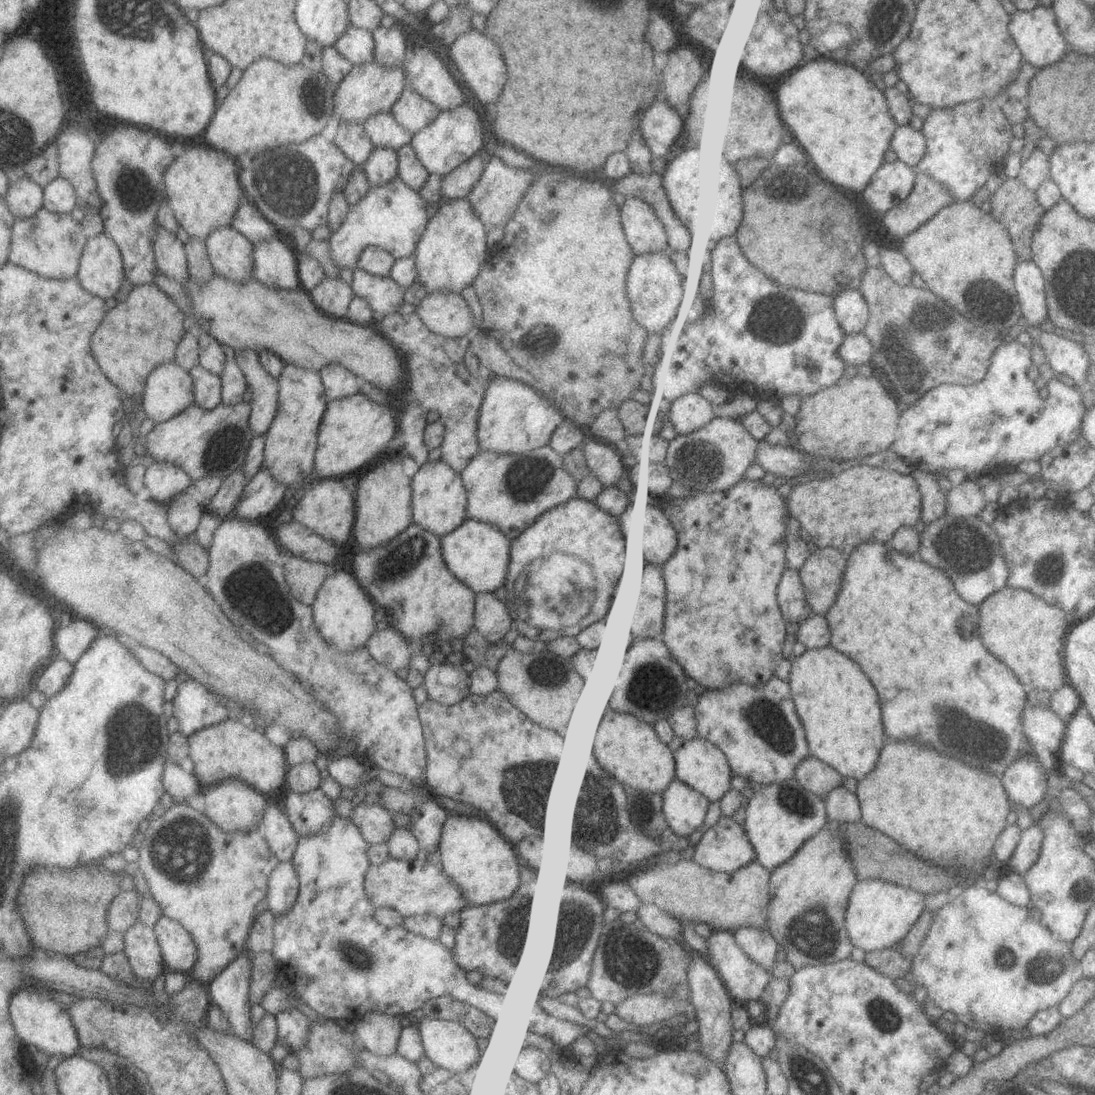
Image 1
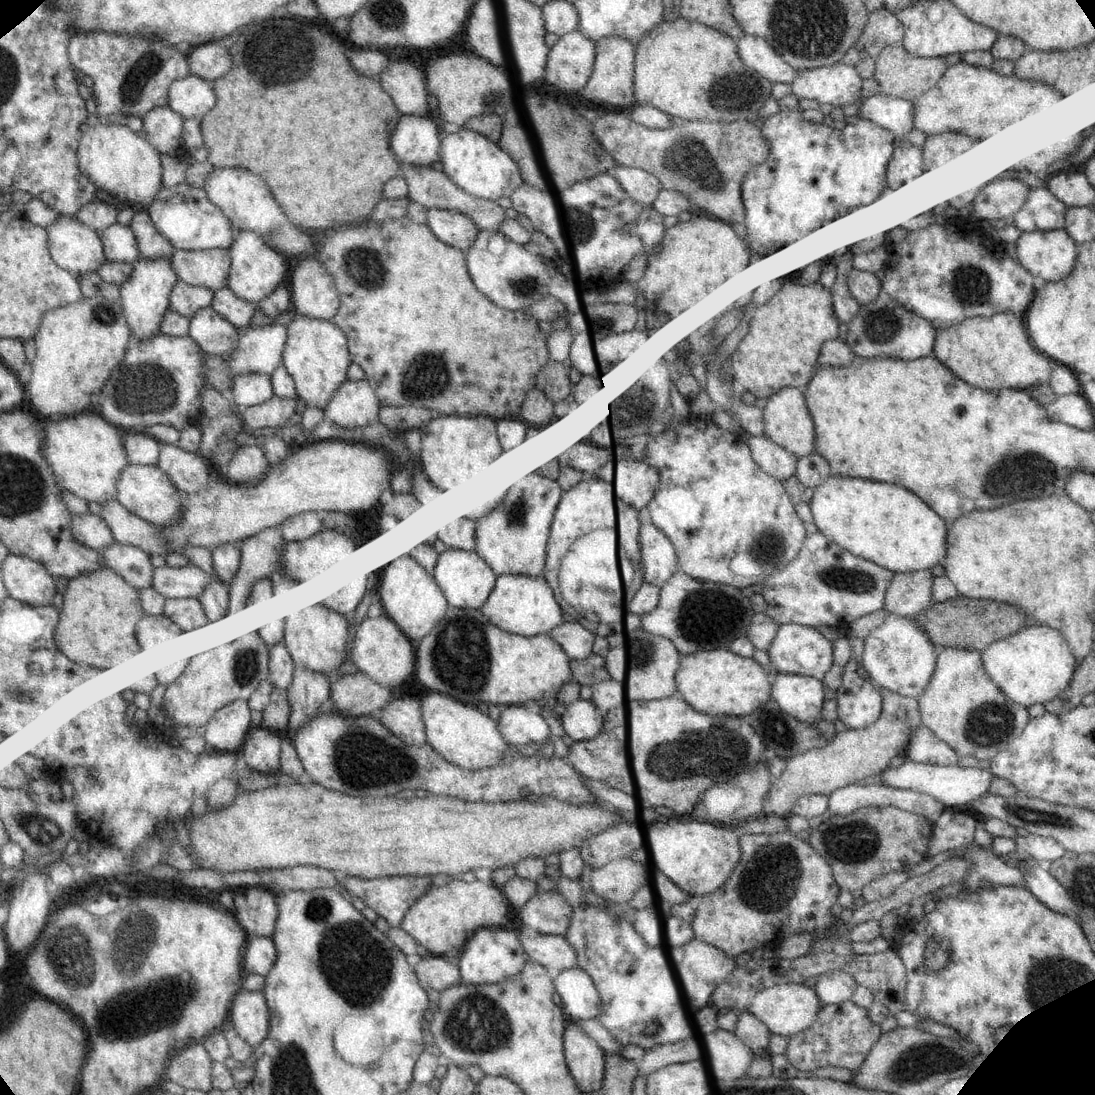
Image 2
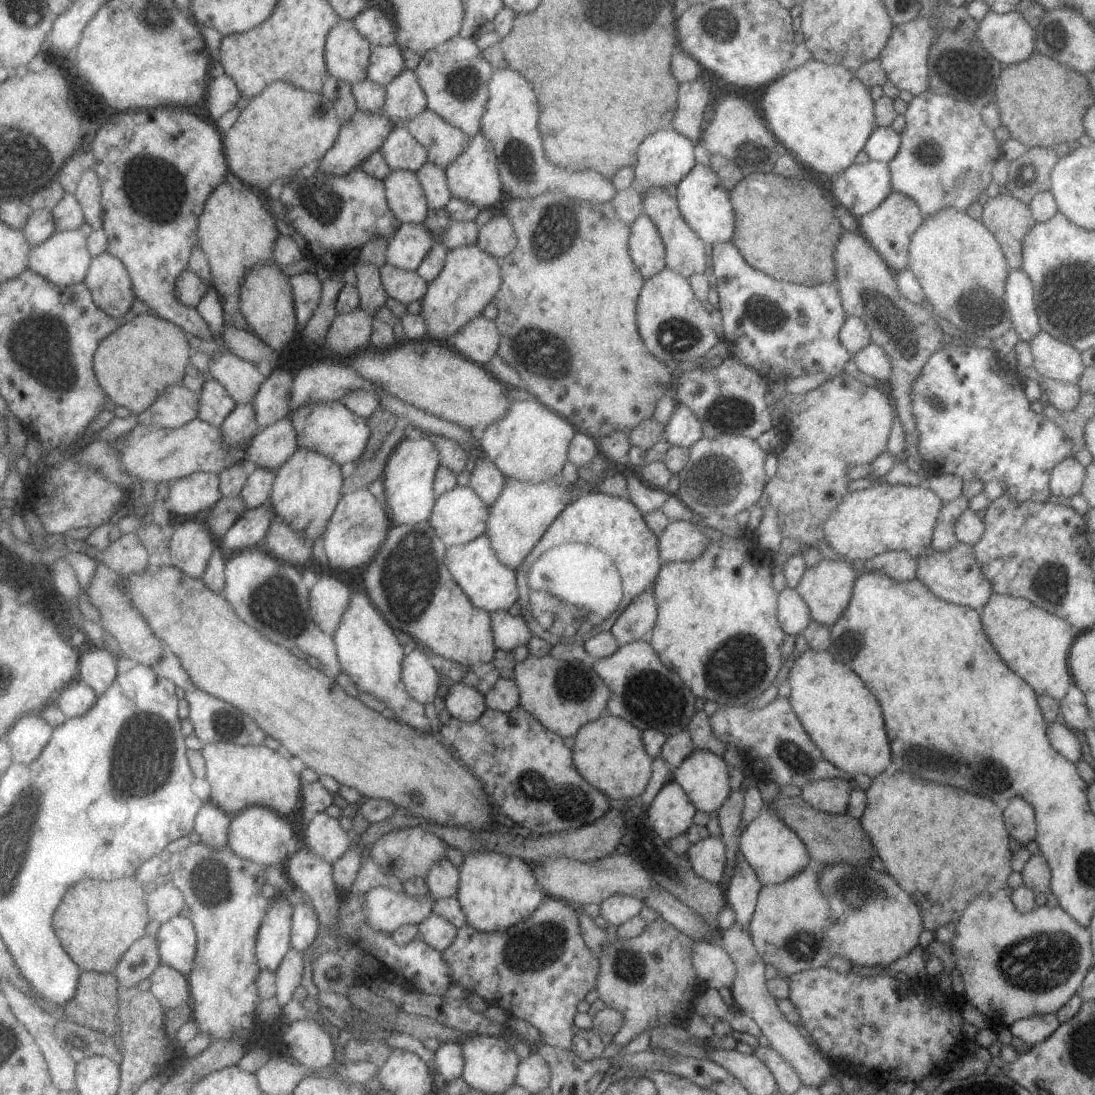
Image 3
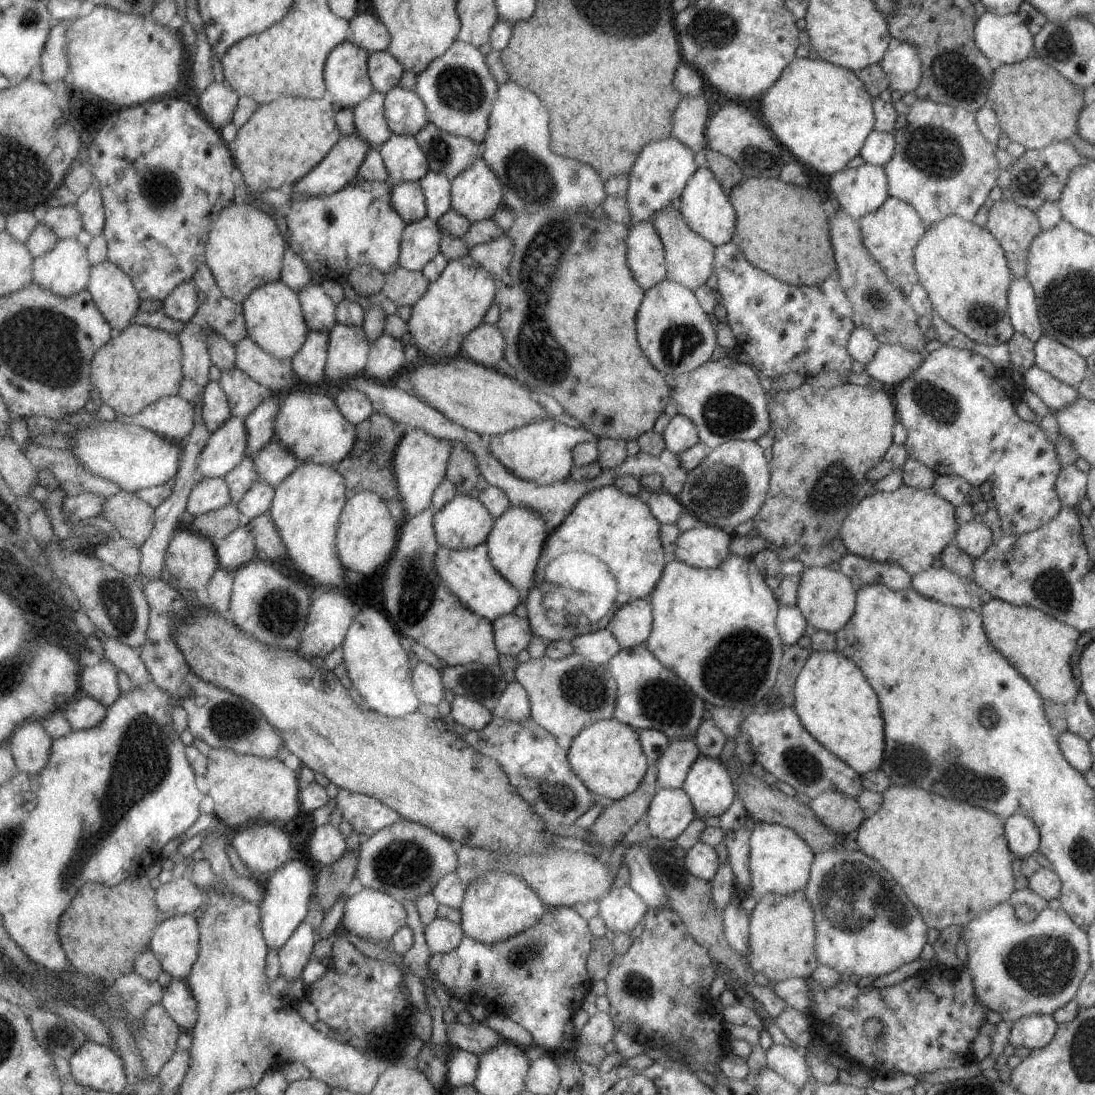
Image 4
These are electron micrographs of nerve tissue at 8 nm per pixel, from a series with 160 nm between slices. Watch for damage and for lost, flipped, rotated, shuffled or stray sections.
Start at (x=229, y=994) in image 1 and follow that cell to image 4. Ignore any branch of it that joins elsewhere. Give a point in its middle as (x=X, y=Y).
(x=283, y=910)

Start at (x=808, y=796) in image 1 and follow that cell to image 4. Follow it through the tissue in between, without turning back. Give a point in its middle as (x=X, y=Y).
(x=780, y=861)

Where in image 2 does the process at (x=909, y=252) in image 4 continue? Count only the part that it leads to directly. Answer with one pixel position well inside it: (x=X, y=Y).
(x=610, y=84)

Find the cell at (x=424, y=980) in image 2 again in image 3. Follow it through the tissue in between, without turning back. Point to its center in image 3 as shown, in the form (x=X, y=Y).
(x=213, y=825)

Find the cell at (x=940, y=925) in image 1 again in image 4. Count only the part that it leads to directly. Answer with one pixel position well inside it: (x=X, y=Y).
(x=1018, y=970)

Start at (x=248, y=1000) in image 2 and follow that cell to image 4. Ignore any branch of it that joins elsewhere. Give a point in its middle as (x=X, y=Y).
(x=32, y=745)

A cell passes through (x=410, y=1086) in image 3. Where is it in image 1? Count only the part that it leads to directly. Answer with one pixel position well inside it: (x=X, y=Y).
(x=377, y=1033)

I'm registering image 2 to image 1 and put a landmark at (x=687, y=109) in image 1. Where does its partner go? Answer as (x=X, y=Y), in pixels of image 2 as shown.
(x=423, y=98)

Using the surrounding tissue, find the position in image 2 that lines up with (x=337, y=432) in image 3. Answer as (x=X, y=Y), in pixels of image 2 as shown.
(x=309, y=569)

